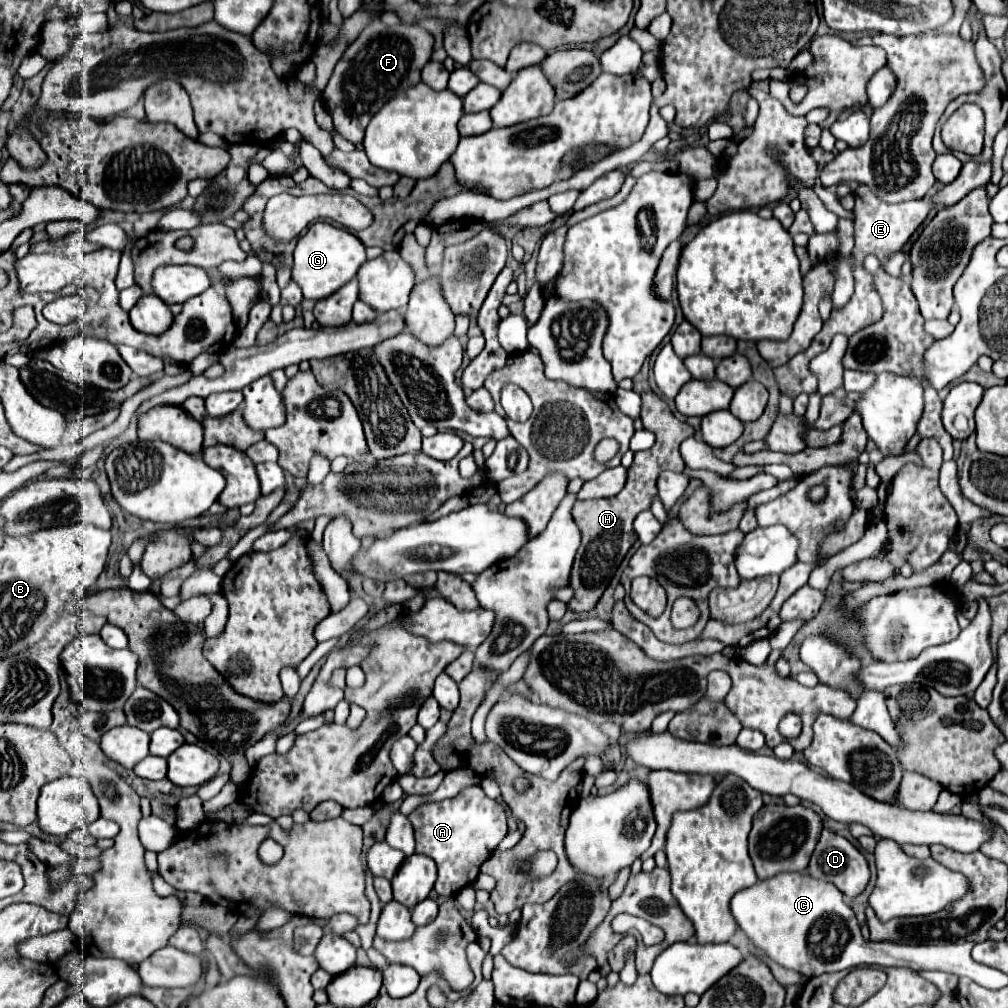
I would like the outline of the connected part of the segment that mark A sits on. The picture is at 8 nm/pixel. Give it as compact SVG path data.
M470 785L452 799L422 803L408 819L416 835L416 853L432 857L438 865L434 889L442 897L452 897L466 885L472 885L480 873L480 865L506 835L504 807L496 799L490 799L480 785Z

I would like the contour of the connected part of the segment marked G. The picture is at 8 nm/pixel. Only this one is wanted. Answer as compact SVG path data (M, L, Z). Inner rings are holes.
M314 223L306 235L298 239L294 249L292 281L302 289L304 299L324 299L338 291L344 283L356 277L360 265L366 261L362 241L346 229L332 227L330 223Z

